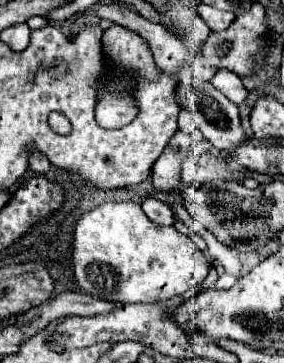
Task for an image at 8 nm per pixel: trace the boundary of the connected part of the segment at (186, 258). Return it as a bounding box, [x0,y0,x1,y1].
[73,201,209,303]

